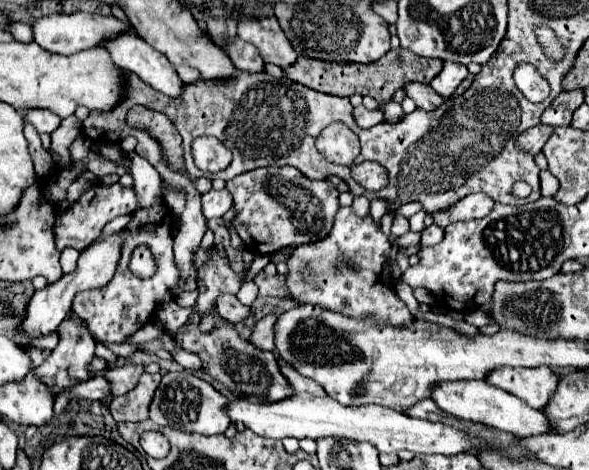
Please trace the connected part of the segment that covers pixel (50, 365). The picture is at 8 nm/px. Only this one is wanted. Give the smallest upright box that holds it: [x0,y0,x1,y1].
[34,312,96,394]

